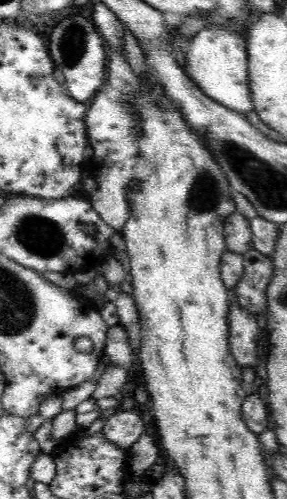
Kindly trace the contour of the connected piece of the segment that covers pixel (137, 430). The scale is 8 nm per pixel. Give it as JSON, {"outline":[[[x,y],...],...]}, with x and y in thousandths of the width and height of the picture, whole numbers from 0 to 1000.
{"outline":[[[408,822],[383,828],[352,864],[376,884],[411,892],[411,900],[432,900],[446,912],[460,890],[509,868],[509,856],[495,838],[467,824]]]}

